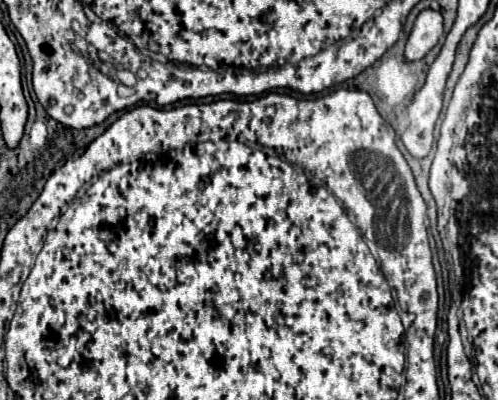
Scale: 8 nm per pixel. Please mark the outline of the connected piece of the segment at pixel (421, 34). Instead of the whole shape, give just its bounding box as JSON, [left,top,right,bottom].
[405,9,443,61]

